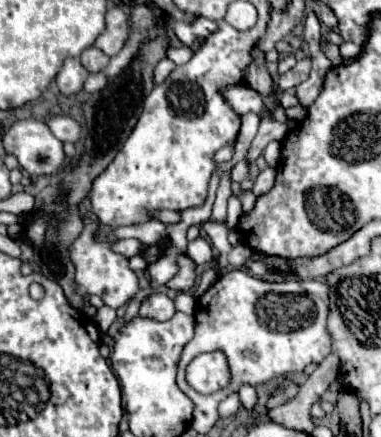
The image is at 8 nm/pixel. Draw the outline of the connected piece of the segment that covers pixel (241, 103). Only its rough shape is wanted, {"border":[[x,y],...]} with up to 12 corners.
{"border":[[247,84],[221,90],[225,102],[239,114],[265,110],[261,96]]}

